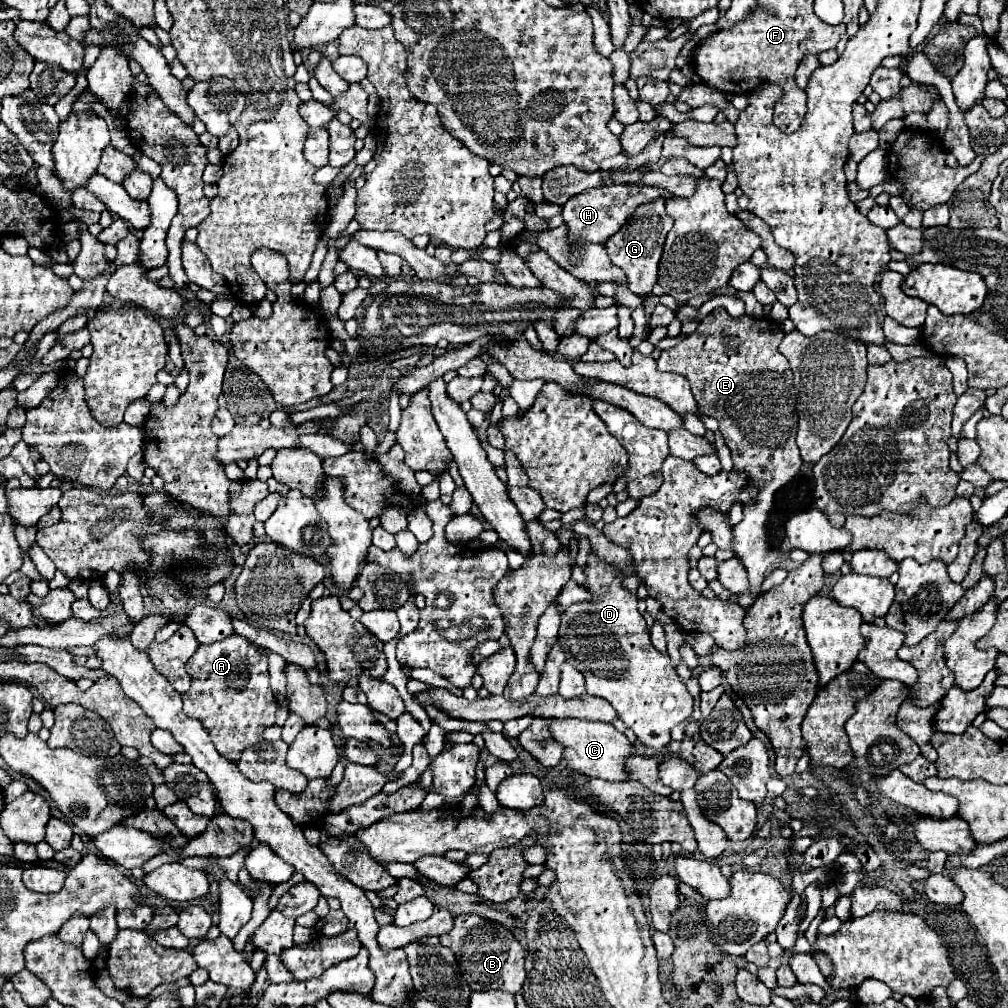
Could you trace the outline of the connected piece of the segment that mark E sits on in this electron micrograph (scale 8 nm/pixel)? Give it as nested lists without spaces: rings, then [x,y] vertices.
[[[715,308],[699,322],[693,334],[661,352],[657,360],[661,372],[677,372],[691,382],[699,412],[719,422],[735,468],[747,474],[747,486],[757,492],[757,498],[743,506],[743,520],[733,530],[735,556],[745,564],[751,582],[749,592],[741,594],[737,600],[743,608],[755,602],[765,572],[781,560],[781,550],[771,548],[767,542],[767,520],[777,490],[795,478],[803,464],[795,444],[797,412],[793,372],[787,358],[777,348],[783,336],[785,332],[777,322],[749,316],[733,318],[725,308]]]

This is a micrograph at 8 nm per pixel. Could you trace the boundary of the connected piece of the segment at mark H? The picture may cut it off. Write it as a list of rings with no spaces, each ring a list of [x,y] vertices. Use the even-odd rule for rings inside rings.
[[[609,184],[585,190],[583,194],[575,194],[575,198],[569,198],[561,208],[561,216],[565,220],[565,226],[569,230],[567,240],[569,242],[591,242],[591,244],[605,244],[607,238],[617,234],[627,218],[635,212],[637,206],[653,202],[657,198],[673,198],[665,190],[659,190],[657,186],[637,186],[637,184]]]

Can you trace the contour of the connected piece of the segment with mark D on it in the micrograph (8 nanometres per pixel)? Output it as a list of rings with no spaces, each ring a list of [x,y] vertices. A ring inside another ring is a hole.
[[[591,554],[585,575],[584,587],[595,598],[569,606],[563,612],[559,644],[567,662],[583,672],[587,694],[611,702],[641,744],[661,750],[671,742],[671,728],[691,716],[693,698],[677,676],[669,656],[653,648],[645,620],[637,610],[637,596],[621,588],[623,574]]]

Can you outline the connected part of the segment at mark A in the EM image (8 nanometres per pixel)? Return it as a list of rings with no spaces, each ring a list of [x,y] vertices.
[[[227,636],[221,642],[201,644],[197,652],[187,660],[185,666],[187,674],[191,676],[191,688],[183,694],[183,712],[191,718],[203,722],[209,730],[213,744],[217,746],[219,754],[225,754],[229,760],[237,762],[241,752],[247,746],[257,744],[263,738],[263,730],[275,724],[275,696],[269,688],[269,670],[267,670],[267,656],[261,654],[253,644],[239,636]]]

